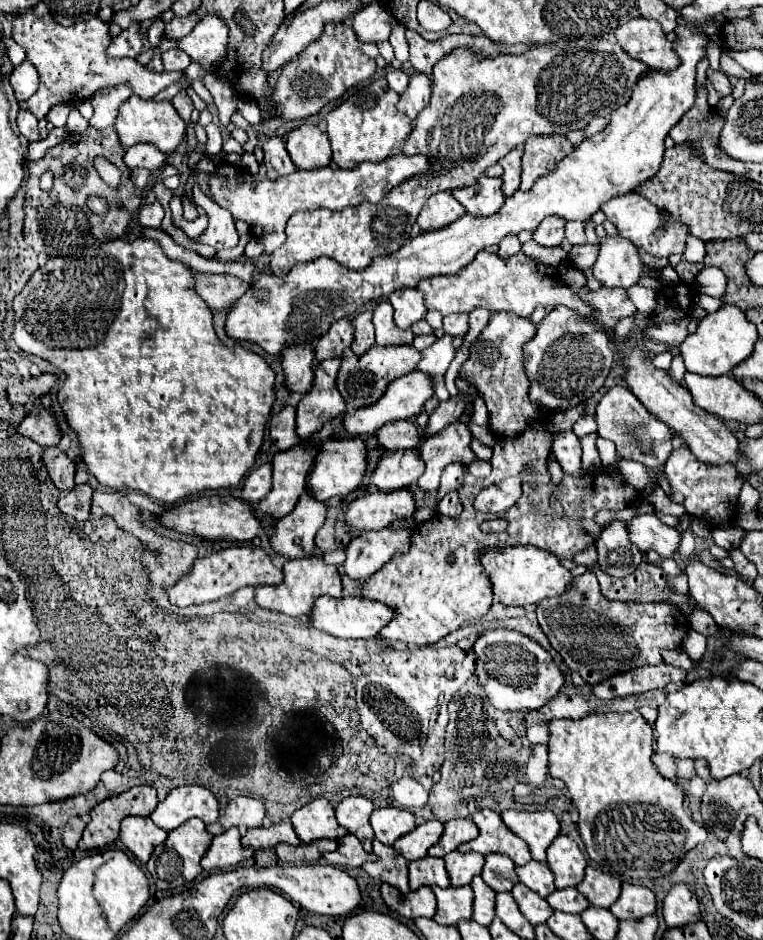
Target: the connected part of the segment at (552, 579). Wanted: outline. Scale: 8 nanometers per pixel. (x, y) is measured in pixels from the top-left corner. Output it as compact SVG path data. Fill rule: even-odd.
M532 545L490 549L480 557L480 563L492 577L492 589L496 599L512 607L528 607L528 605L536 605L542 599L558 597L566 593L568 585L572 585L574 579L572 573L560 565L554 553Z

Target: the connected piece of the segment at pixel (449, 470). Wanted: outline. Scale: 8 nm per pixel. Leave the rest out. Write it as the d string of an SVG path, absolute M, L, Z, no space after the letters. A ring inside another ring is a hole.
M459 463L449 464L442 472L438 497L457 491L464 480L464 469Z

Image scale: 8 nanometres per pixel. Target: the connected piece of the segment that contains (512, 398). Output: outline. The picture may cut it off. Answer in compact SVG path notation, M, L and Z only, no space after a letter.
M506 311L492 313L480 337L470 345L470 359L462 365L460 375L464 375L484 399L490 411L490 427L494 435L498 437L514 437L524 431L526 421L546 419L548 415L526 399L528 379L522 367L522 345L530 341L534 333L536 333L536 327L526 317L516 317Z

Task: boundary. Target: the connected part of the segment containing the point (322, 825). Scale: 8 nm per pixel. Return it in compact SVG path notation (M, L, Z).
M318 797L308 805L300 807L292 815L292 825L300 841L310 843L316 839L338 839L344 837L348 831L336 823L334 809L330 801Z

